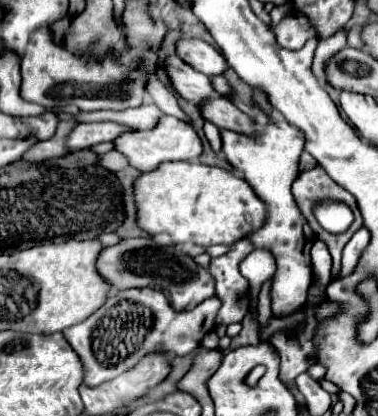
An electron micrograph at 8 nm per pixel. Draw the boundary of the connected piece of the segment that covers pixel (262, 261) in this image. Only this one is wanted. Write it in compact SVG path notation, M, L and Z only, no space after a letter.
M254 249L240 265L242 275L248 279L250 294L252 298L251 308L257 309L258 293L262 284L271 279L276 271L276 261L270 251L264 249Z

